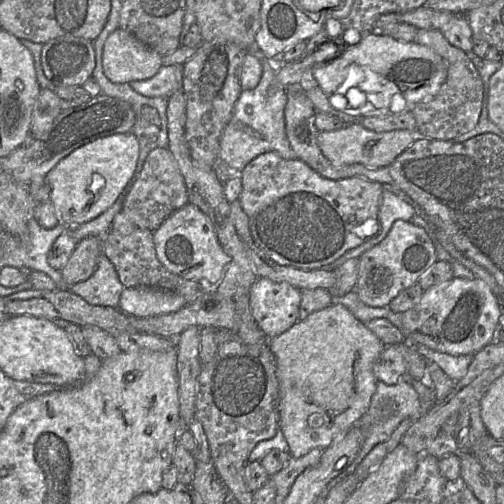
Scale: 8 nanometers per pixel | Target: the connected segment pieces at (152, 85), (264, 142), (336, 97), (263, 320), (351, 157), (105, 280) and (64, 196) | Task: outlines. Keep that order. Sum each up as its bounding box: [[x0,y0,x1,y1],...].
[[129,65,182,99],[219,45,296,174],[315,35,448,118],[249,277,301,338],[317,123,419,169],[70,254,124,307],[46,132,139,226]]

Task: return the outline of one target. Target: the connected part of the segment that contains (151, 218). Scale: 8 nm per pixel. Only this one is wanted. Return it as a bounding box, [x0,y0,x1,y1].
[122,147,188,231]

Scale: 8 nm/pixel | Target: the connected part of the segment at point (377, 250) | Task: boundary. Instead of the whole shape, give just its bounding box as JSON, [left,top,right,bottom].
[354,220,437,306]

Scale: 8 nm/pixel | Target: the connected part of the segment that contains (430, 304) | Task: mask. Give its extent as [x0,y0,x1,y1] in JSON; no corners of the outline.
[399,277,502,355]

